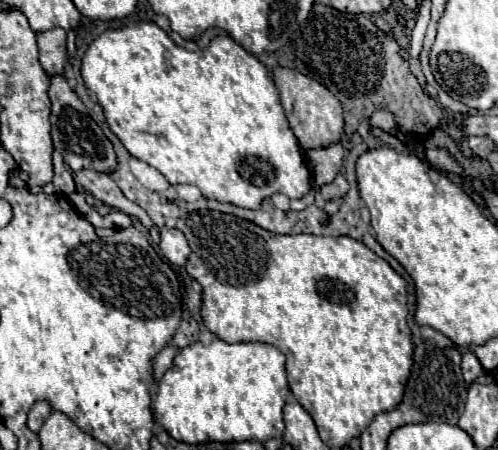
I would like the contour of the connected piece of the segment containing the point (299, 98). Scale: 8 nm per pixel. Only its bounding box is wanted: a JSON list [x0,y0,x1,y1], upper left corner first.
[272,68,344,150]

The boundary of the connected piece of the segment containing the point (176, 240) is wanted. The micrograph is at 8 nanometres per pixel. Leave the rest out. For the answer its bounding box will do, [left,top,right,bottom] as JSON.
[160,228,190,266]

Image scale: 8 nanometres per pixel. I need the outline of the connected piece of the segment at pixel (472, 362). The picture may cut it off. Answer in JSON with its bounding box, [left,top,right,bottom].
[462,352,482,386]

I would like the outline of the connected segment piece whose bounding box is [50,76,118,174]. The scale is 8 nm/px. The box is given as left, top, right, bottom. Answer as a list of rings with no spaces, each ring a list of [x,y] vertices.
[[[52,76],[50,78],[50,122],[52,122],[52,142],[54,148],[60,150],[64,156],[64,162],[70,166],[72,172],[78,170],[96,170],[102,174],[114,174],[118,168],[118,158],[114,154],[114,148],[110,140],[104,136],[100,126],[90,118],[88,108],[82,104],[78,94],[68,86],[64,76]]]

